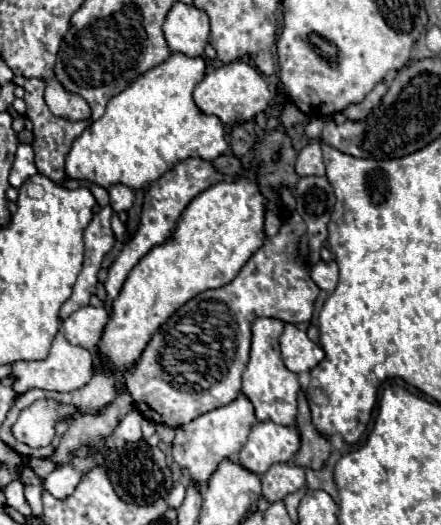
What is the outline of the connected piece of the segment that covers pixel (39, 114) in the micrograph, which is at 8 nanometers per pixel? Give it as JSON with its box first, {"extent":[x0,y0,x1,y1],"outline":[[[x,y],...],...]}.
{"extent":[25,78,87,182],"outline":[[[29,78],[25,82],[25,104],[27,104],[27,118],[33,122],[33,150],[35,150],[35,164],[37,164],[37,170],[39,174],[55,180],[55,182],[65,182],[69,180],[67,174],[65,174],[65,156],[71,148],[71,142],[87,128],[83,126],[83,122],[71,122],[67,118],[59,118],[59,116],[53,116],[51,110],[47,108],[45,100],[43,100],[43,82],[41,78]]]}

